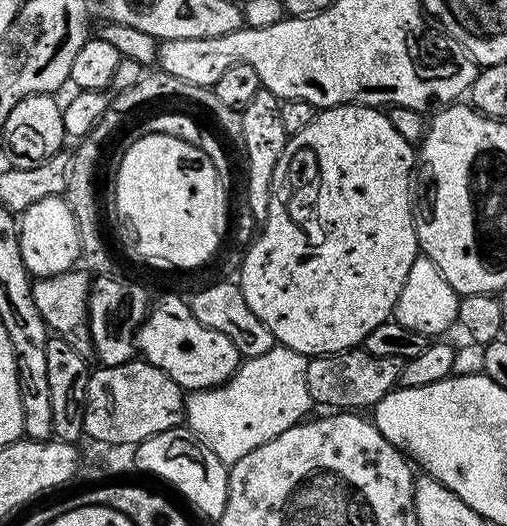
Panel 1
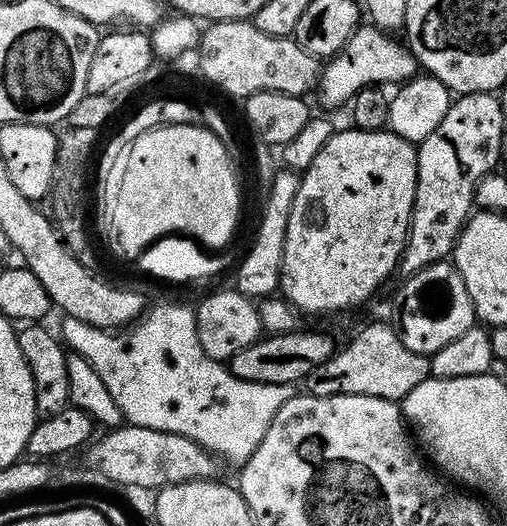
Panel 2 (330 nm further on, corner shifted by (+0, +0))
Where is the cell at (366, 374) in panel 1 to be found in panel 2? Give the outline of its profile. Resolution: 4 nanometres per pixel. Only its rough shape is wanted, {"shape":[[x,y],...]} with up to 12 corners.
{"shape":[[391,323],[368,324],[302,382],[307,395],[403,401],[432,376]]}

